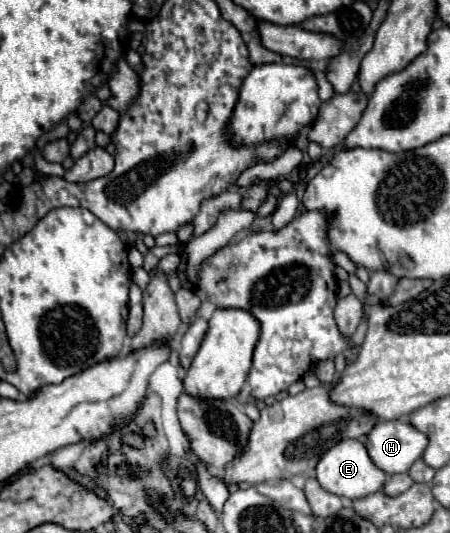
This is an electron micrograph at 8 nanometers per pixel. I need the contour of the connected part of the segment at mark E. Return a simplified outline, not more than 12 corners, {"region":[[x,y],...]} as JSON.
{"region":[[337,442],[317,466],[331,494],[359,500],[387,474],[363,442]]}

